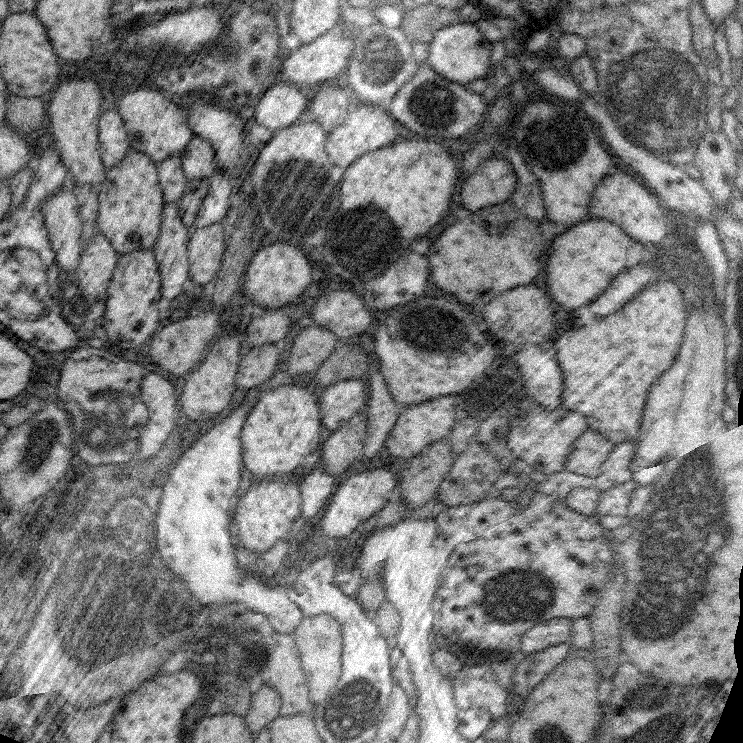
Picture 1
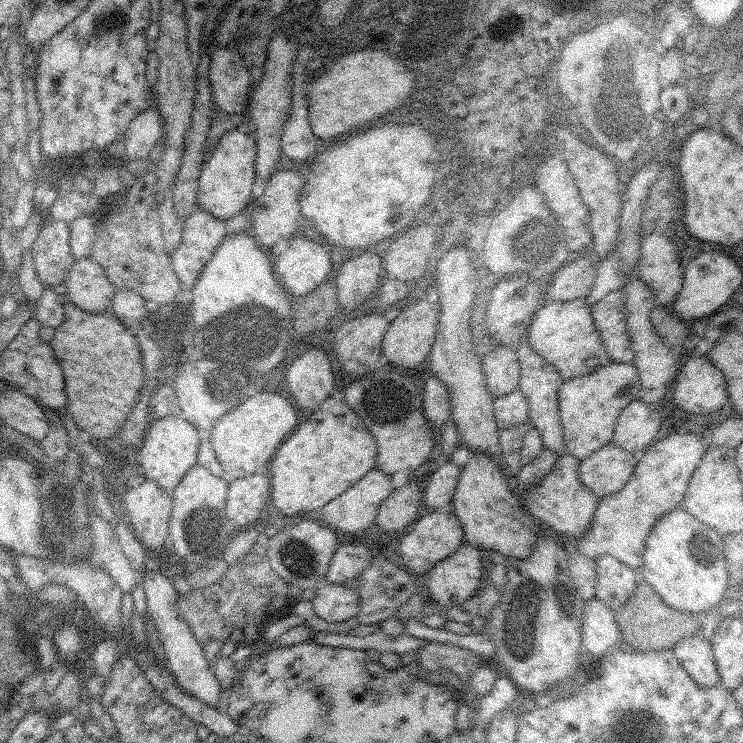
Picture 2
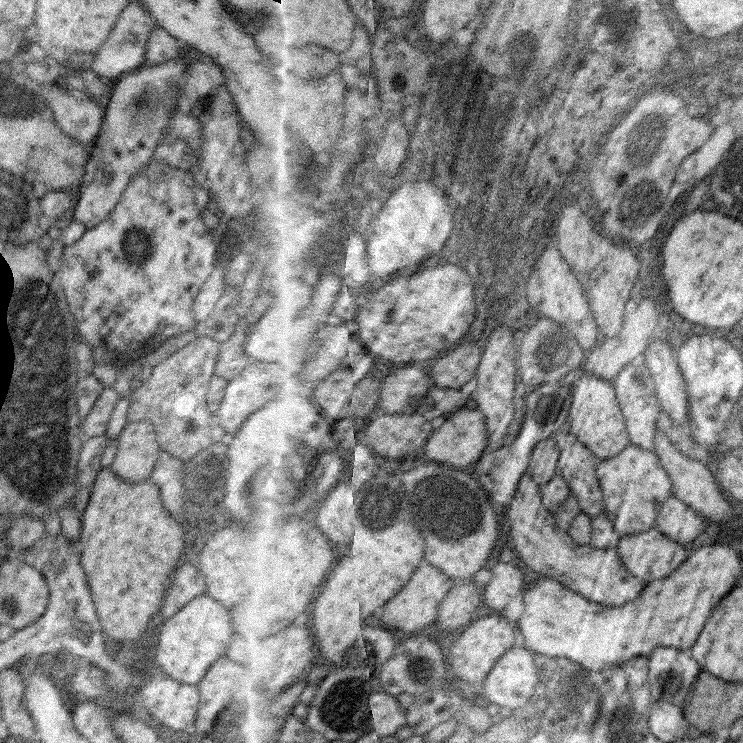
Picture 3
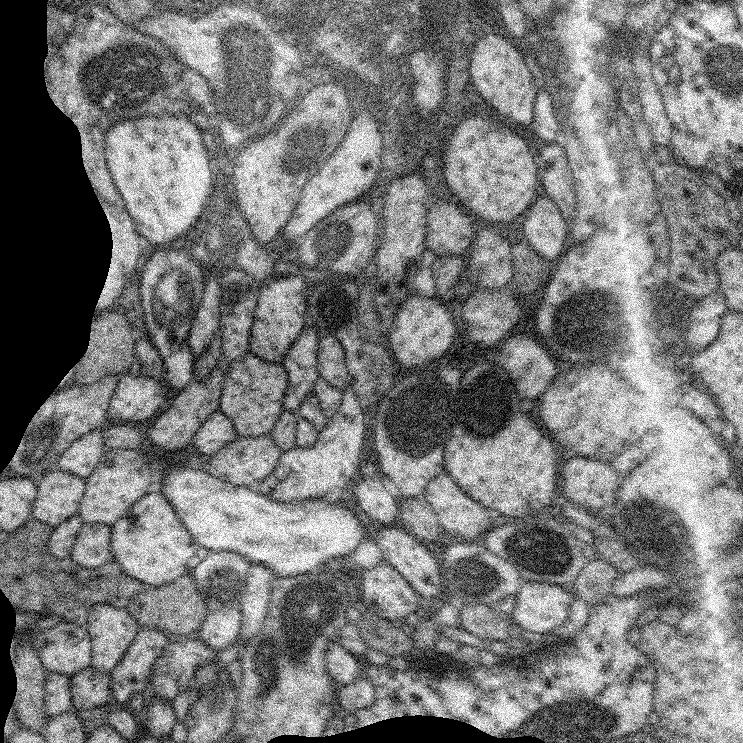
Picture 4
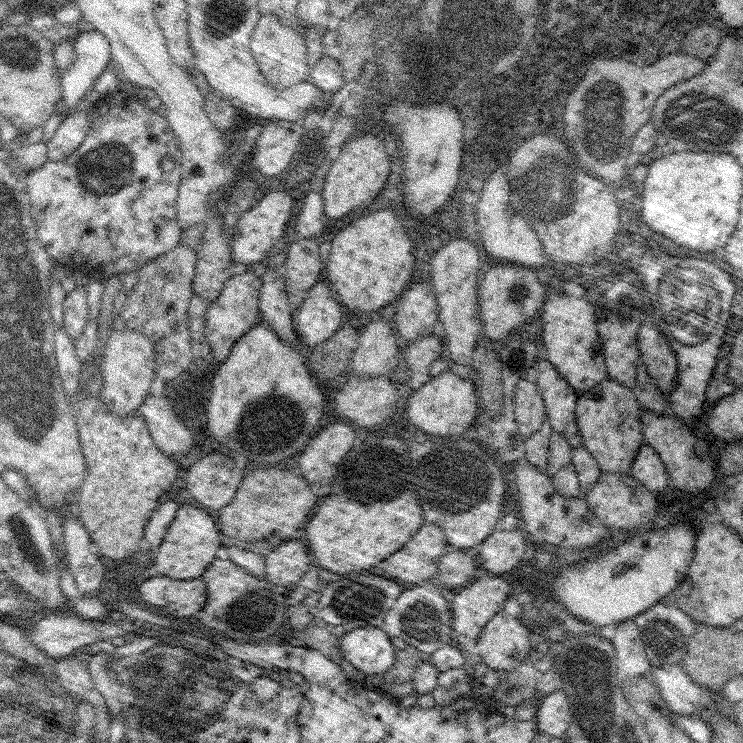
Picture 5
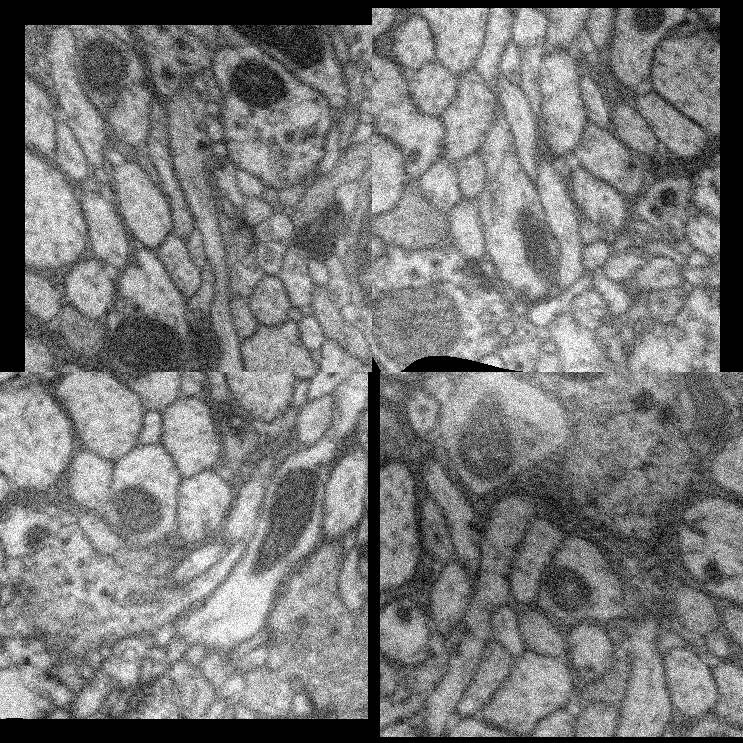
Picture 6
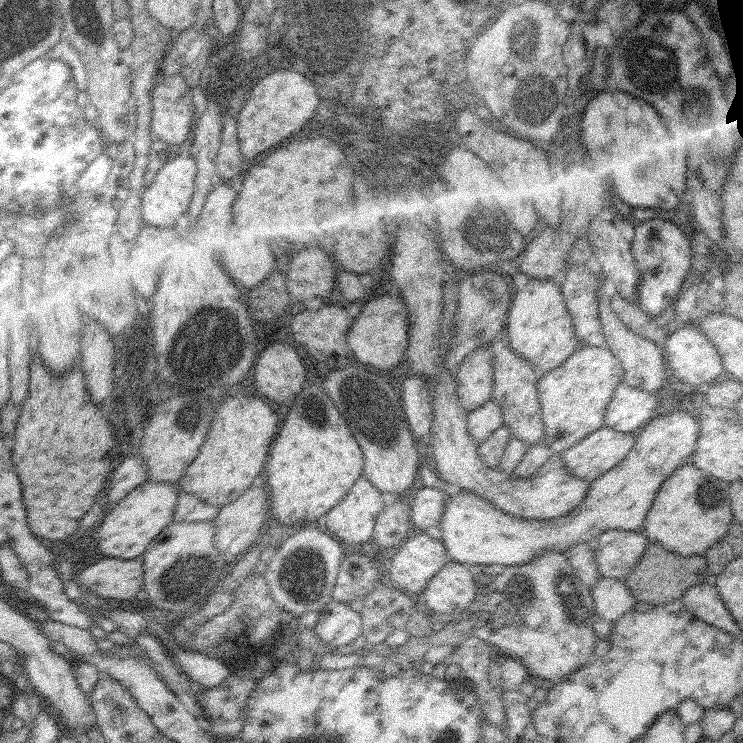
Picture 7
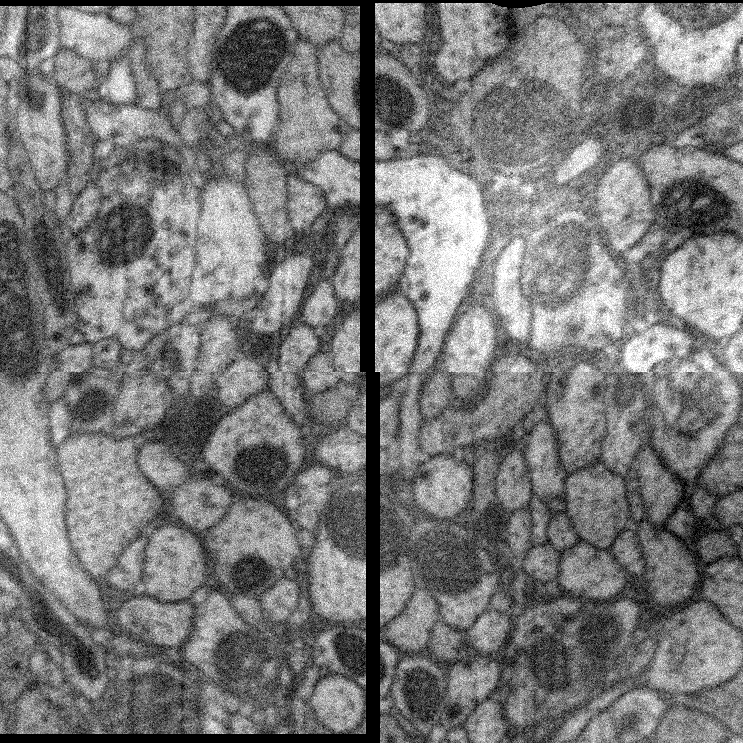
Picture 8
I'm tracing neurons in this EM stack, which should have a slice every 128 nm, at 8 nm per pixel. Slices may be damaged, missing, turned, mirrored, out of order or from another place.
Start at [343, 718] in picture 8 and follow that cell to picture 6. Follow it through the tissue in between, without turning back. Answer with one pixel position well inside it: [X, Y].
[708, 235]

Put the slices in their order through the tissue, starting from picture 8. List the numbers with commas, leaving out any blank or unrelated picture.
8, 1, 5, 4, 3, 7, 2, 6

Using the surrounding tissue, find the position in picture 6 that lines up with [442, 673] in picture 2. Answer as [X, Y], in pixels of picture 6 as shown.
[621, 310]

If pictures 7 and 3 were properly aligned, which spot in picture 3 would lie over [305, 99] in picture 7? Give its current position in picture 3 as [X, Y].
[441, 214]

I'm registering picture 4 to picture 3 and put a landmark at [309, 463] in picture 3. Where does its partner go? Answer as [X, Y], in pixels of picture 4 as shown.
[570, 308]

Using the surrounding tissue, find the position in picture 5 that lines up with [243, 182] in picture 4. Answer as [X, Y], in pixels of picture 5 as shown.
[610, 212]

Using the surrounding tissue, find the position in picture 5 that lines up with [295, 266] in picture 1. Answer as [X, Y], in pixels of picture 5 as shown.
[433, 425]

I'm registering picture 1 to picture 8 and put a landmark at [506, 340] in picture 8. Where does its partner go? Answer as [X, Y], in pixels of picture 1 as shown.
[173, 381]

